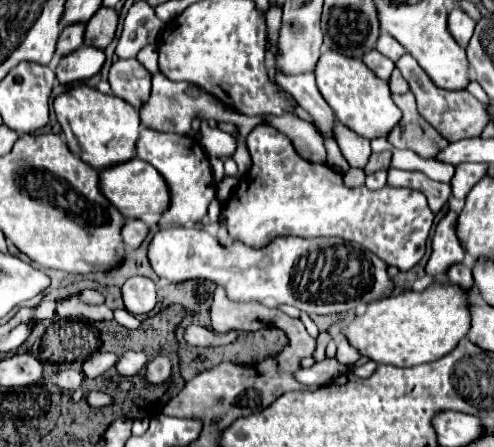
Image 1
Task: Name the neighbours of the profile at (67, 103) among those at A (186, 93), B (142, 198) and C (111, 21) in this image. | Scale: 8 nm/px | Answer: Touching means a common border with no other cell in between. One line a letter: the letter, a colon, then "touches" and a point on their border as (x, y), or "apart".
A: touches (140, 118)
B: touches (117, 165)
C: apart

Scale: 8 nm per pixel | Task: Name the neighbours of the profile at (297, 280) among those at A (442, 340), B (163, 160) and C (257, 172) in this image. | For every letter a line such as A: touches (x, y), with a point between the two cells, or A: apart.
A: touches (379, 298)
B: touches (180, 225)
C: touches (313, 238)

